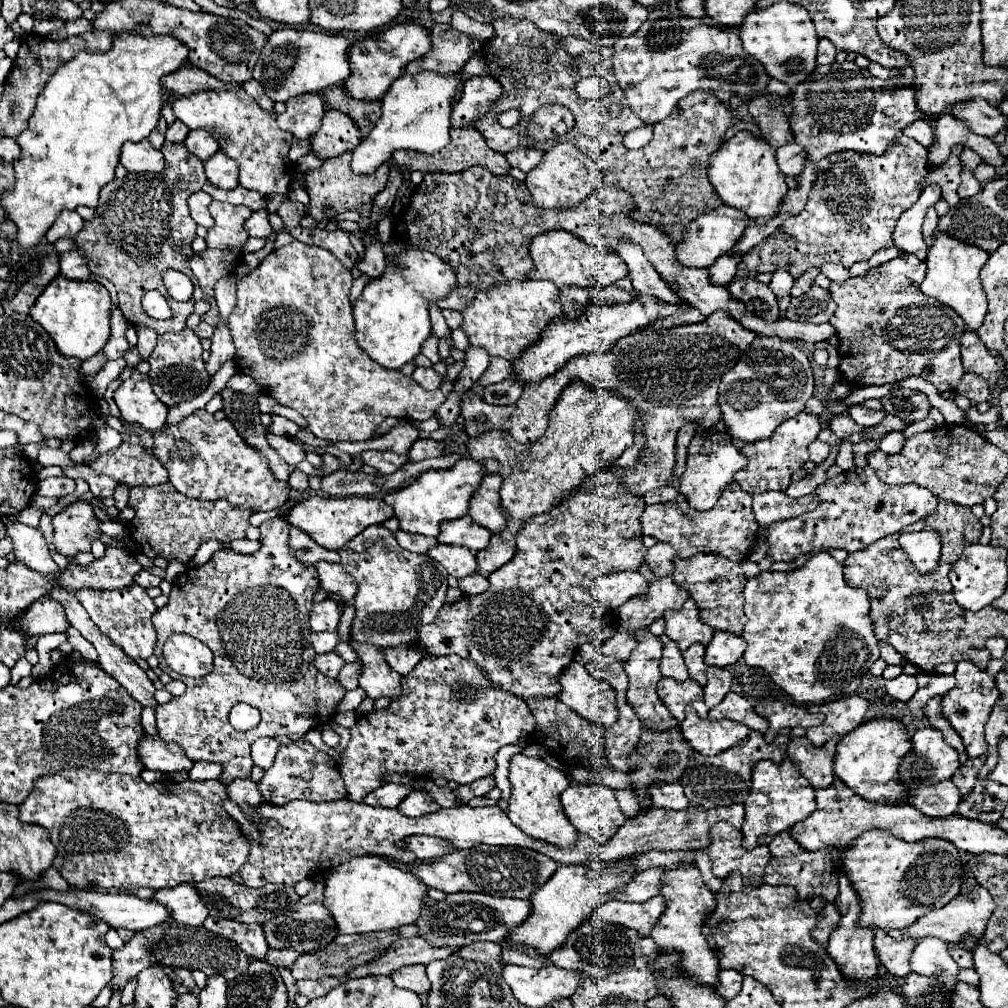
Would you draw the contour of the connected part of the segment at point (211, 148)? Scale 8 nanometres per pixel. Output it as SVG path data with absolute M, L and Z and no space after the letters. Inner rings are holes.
M191 130L187 134L185 146L197 158L207 160L207 158L211 158L219 150L219 140L211 132L207 132L207 130Z

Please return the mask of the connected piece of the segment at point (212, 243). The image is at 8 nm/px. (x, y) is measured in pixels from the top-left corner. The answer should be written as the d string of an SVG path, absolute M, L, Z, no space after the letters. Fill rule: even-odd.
M213 200L213 202L209 204L209 212L211 212L211 216L213 216L213 220L215 220L215 226L209 230L209 234L207 234L207 238L205 238L207 250L201 252L201 254L195 254L195 256L191 258L191 270L193 270L195 278L199 280L201 290L203 290L207 296L213 296L213 286L215 286L215 282L217 282L219 278L223 278L225 274L231 274L233 268L239 264L237 260L241 260L241 256L243 256L241 246L243 246L243 242L249 238L249 236L245 234L245 230L243 230L243 224L245 224L245 220L247 220L253 212L251 212L249 208L245 208L245 206L233 206L233 204L229 204L229 202L217 202L217 200Z

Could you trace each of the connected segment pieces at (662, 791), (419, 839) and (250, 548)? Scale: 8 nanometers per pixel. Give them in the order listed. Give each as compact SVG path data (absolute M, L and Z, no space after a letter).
M665 784L665 786L655 786L651 790L651 798L653 804L657 808L665 808L665 810L685 810L689 806L689 800L683 794L681 784Z
M409 836L403 840L403 850L415 852L417 860L425 862L431 858L441 858L443 854L453 852L455 848L449 846L449 842L441 842L439 838L431 838L431 836Z
M243 538L243 540L237 540L237 542L233 542L233 546L231 546L235 552L239 552L239 554L253 554L253 552L257 552L259 548L261 548L261 540L247 540L247 538Z

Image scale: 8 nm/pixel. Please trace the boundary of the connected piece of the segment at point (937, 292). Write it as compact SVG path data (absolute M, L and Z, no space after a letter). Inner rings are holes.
M937 234L925 260L927 276L921 282L921 292L953 308L971 330L977 330L983 324L983 318L987 314L987 298L979 282L979 272L985 266L987 258L989 254L977 246L957 242L955 238L949 238L947 234Z

